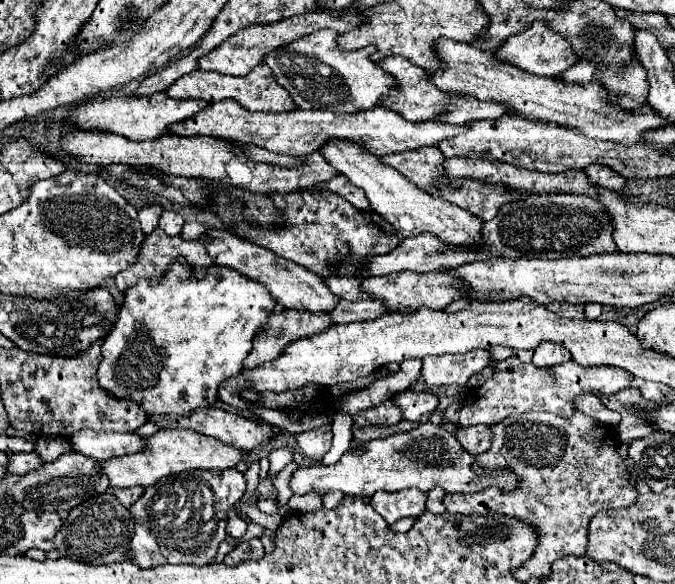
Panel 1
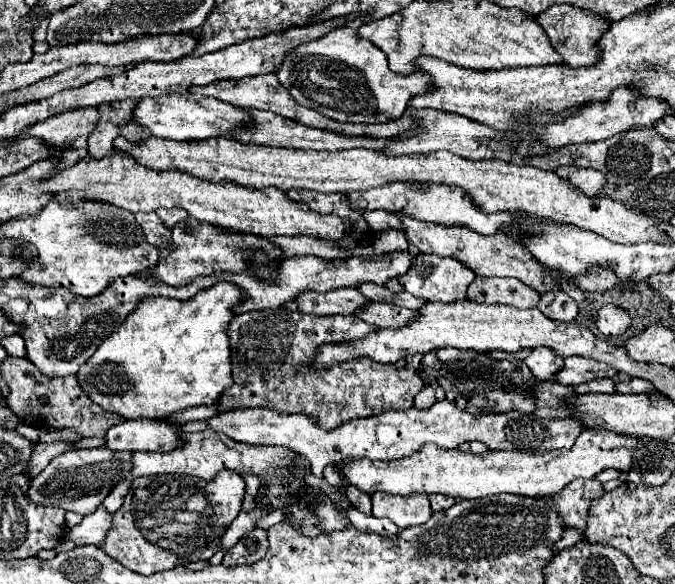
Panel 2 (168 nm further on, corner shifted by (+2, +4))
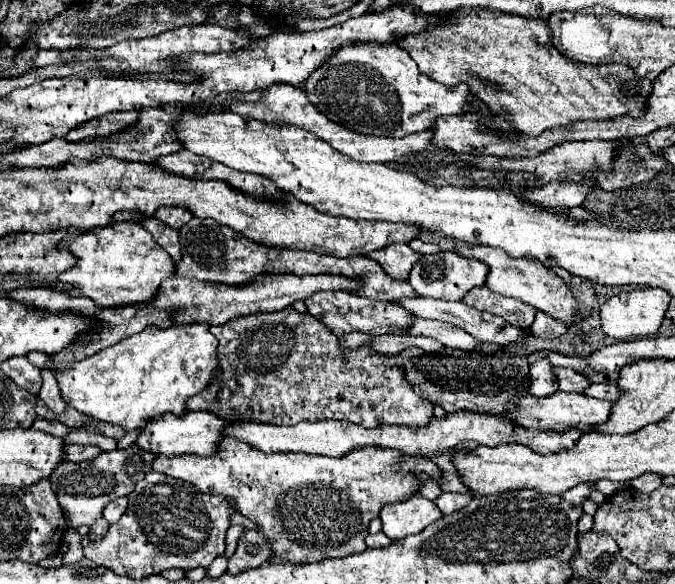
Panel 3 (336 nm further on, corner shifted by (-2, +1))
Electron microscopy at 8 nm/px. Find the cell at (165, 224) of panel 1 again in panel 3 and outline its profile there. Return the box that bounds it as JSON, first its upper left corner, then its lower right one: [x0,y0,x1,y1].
[154,207,192,229]

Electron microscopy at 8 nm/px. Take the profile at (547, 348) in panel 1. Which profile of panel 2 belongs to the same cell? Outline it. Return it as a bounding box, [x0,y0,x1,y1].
[524,348,564,380]

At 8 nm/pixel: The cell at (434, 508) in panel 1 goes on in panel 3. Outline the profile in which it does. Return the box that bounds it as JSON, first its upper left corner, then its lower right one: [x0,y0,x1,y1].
[436,493,472,515]

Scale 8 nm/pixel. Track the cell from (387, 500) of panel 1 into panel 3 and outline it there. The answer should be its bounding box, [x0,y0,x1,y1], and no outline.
[382,495,442,541]

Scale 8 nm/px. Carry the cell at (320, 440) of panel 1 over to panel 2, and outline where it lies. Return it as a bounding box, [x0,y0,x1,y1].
[218,308,426,430]

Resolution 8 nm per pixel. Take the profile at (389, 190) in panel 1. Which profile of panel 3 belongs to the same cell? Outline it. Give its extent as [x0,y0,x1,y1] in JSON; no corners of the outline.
[456,247,578,325]

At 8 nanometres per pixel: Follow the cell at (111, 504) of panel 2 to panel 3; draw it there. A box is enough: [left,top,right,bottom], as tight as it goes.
[102,497,128,523]

